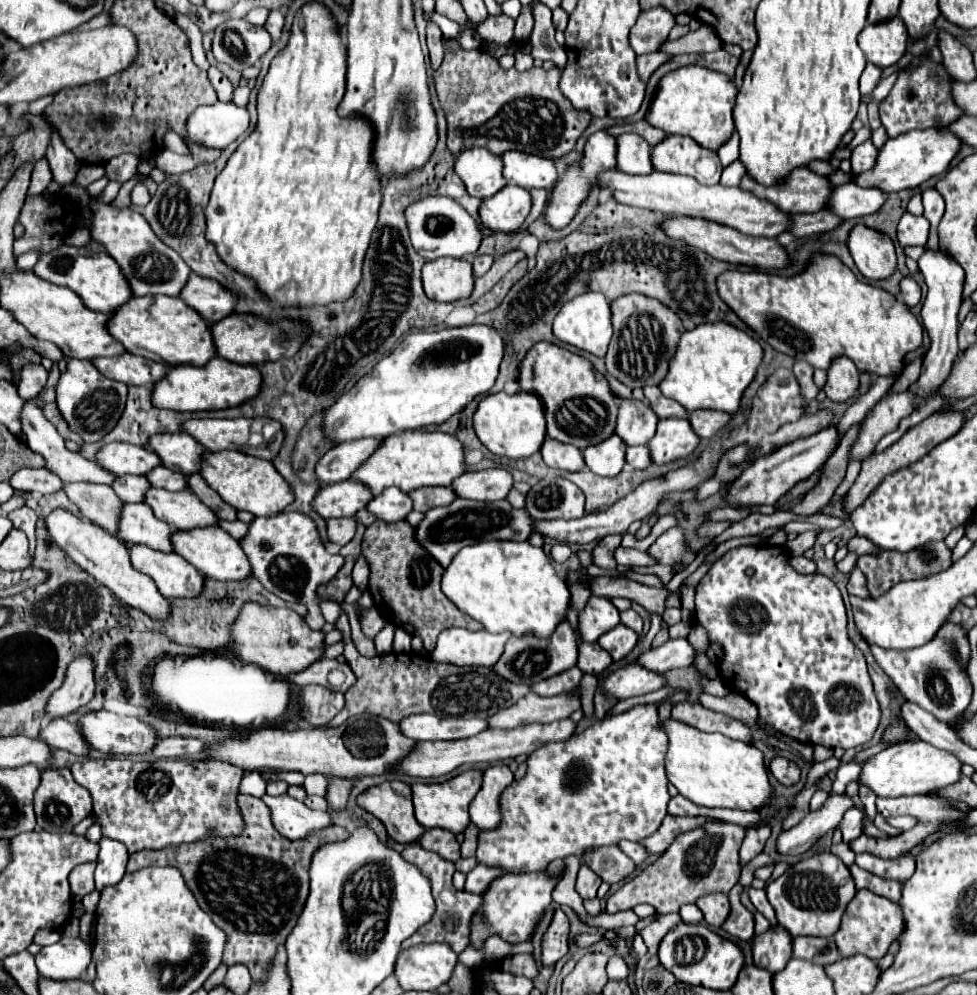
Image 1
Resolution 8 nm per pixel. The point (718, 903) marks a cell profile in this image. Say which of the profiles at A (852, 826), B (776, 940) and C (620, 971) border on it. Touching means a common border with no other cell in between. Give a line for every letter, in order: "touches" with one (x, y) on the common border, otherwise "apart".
A: apart
B: apart
C: apart

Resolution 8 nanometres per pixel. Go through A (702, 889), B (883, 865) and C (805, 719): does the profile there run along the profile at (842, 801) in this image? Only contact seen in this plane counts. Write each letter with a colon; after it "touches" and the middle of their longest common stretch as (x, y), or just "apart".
A: apart
B: apart
C: apart

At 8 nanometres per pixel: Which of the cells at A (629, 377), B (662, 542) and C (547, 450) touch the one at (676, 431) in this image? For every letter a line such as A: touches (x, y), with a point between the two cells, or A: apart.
A: apart
B: apart
C: apart

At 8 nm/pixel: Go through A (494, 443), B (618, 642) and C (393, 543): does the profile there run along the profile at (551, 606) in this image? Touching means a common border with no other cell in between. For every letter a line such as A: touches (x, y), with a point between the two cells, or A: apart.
A: apart
B: apart
C: touches (455, 604)

